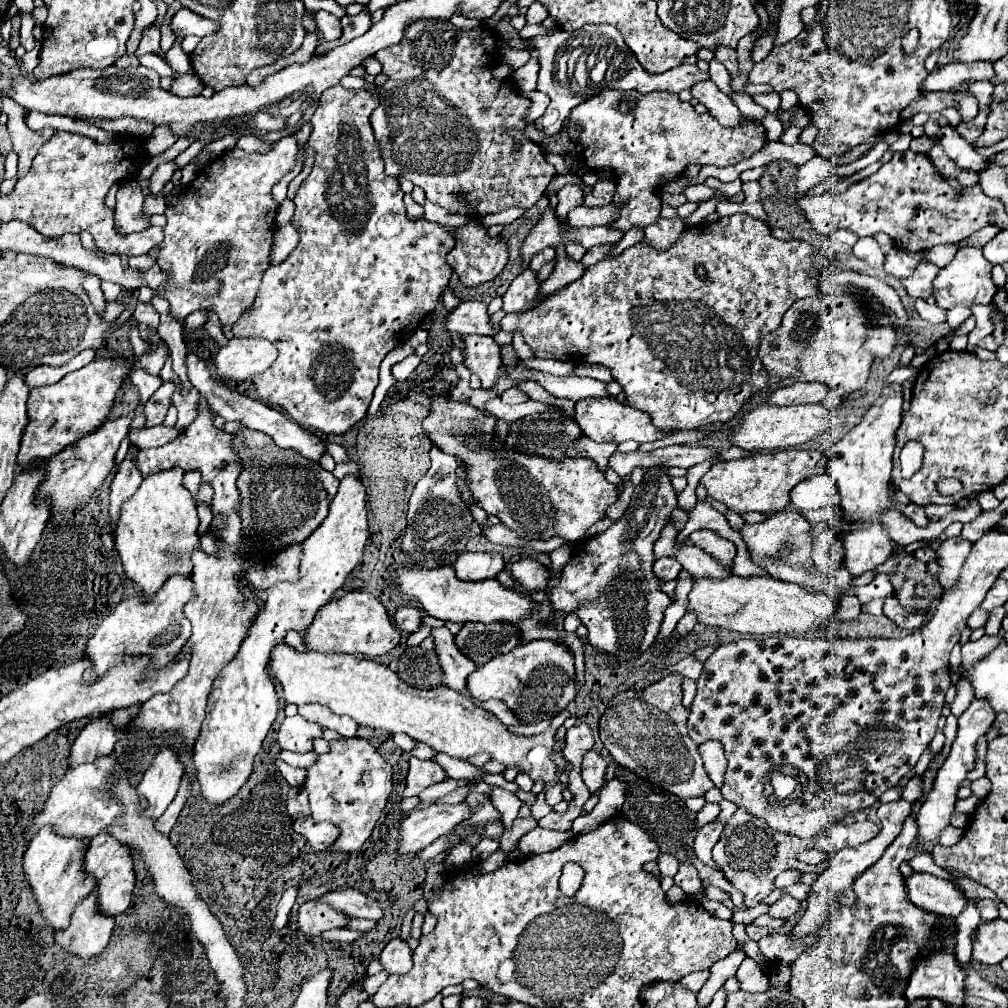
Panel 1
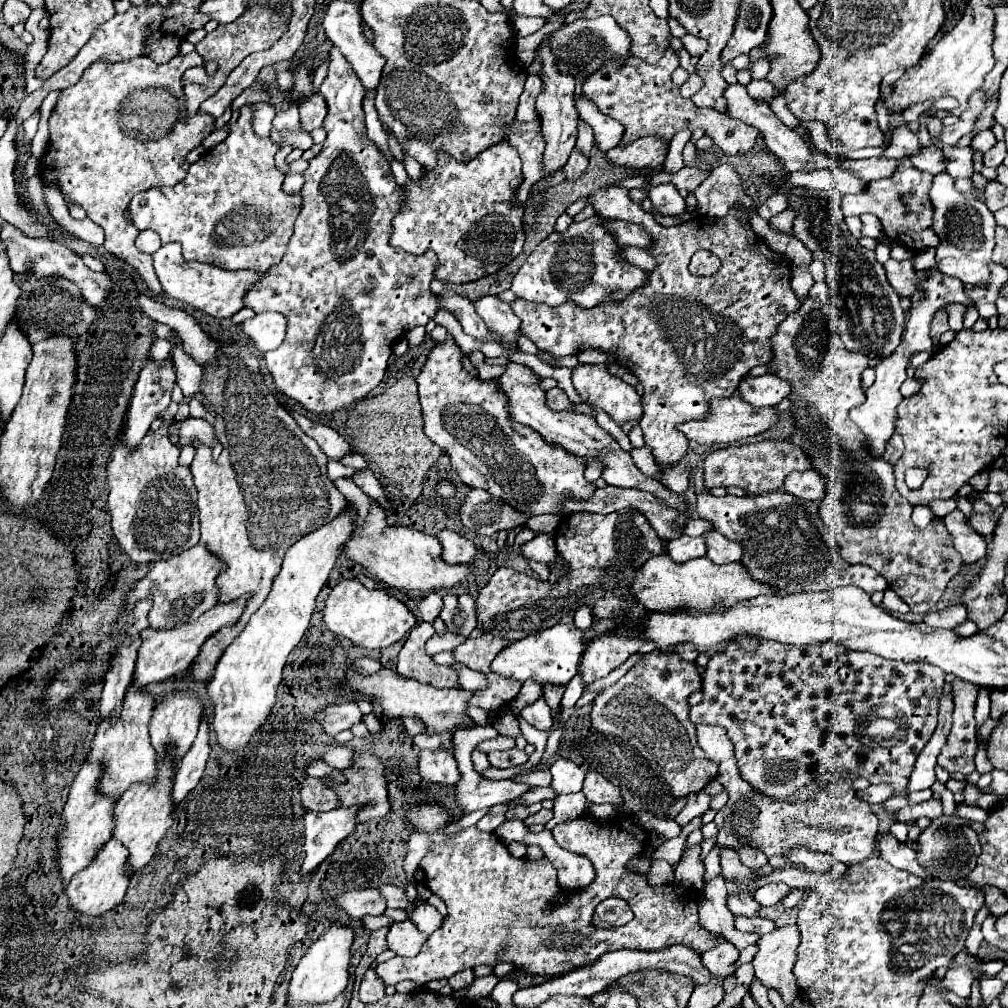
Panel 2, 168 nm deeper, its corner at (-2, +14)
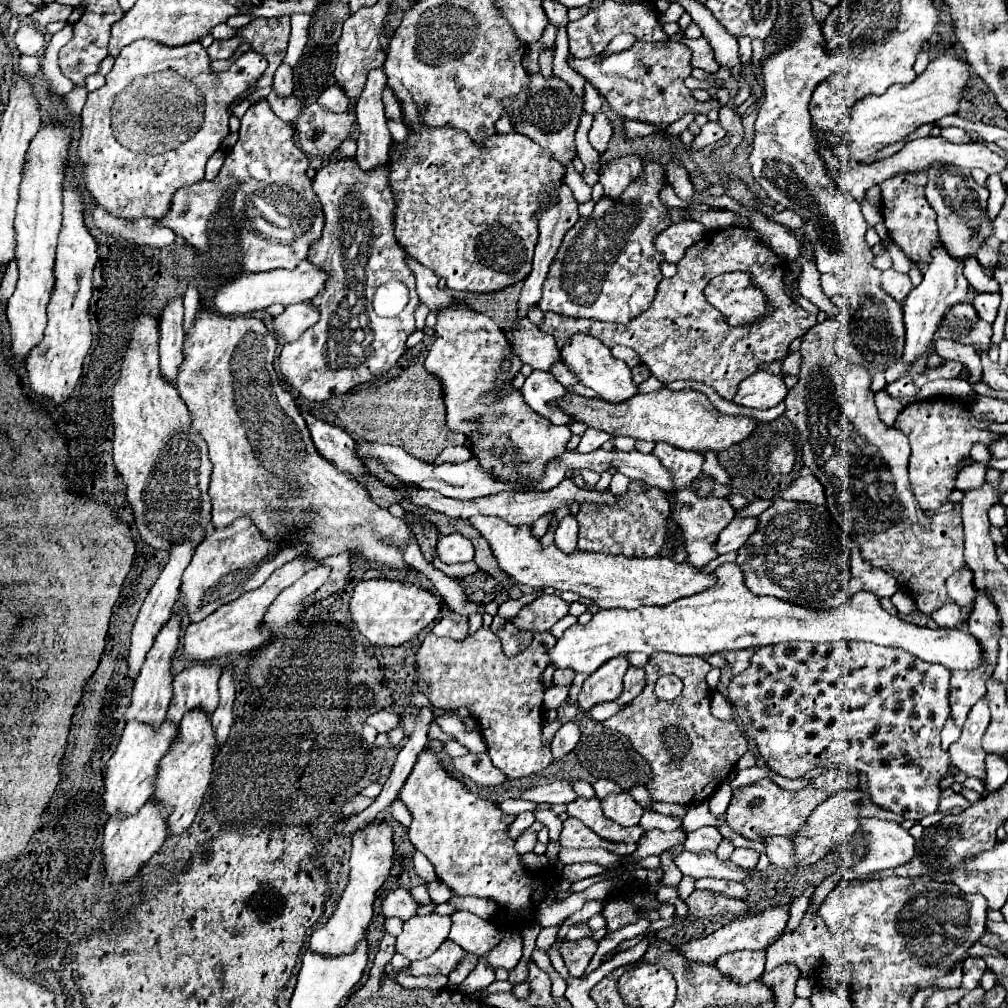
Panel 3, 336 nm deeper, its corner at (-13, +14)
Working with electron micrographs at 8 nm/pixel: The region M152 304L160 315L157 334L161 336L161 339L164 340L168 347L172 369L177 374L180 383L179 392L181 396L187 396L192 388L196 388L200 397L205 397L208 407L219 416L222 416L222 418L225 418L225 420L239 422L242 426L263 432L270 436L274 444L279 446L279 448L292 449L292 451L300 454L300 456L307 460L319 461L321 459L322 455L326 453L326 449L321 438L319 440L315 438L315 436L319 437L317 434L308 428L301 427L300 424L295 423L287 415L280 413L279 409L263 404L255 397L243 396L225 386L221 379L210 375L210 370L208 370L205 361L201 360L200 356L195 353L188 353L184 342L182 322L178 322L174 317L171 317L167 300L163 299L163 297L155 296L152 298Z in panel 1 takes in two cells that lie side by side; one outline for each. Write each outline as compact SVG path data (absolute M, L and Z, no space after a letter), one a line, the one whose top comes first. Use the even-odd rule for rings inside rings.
M153 297L152 304L160 315L157 334L161 336L168 347L172 369L177 374L180 383L179 392L181 396L187 396L194 387L188 378L186 364L188 350L184 342L182 322L178 322L174 317L171 317L169 304L163 297Z
M188 353L186 364L188 378L193 387L199 392L200 397L205 397L208 407L225 420L239 422L242 426L263 432L270 436L274 444L279 448L292 449L292 451L310 461L319 461L322 455L326 453L321 438L319 440L315 438L315 436L319 437L317 434L308 428L301 427L300 424L295 423L287 415L280 413L279 409L263 404L255 397L243 396L225 386L221 379L210 375L210 370L208 370L205 361L201 360L199 355Z

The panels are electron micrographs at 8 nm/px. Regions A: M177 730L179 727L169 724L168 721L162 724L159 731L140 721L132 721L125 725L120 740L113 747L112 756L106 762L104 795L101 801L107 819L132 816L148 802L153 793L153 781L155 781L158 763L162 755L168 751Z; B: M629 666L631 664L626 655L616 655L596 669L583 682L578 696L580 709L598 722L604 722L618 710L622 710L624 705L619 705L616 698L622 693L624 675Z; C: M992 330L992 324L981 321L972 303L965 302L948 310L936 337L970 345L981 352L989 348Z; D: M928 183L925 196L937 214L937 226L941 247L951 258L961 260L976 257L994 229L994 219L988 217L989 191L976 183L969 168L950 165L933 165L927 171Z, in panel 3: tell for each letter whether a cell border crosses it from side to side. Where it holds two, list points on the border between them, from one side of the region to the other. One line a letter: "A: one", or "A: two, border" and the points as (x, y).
A: one
B: two, border (615, 701), (606, 700), (598, 702), (588, 710), (588, 713)
C: one
D: one

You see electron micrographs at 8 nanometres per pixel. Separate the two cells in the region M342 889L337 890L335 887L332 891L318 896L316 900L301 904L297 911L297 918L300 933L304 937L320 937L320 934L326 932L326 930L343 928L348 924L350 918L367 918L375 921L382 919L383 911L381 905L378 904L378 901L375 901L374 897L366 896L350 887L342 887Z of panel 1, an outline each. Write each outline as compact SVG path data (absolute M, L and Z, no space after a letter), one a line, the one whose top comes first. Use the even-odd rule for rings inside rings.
M335 887L332 891L318 896L316 901L331 905L331 908L337 912L342 912L345 916L350 916L350 918L367 918L375 921L382 919L381 905L375 901L374 897L366 896L350 887L342 887L342 889L337 890Z
M316 900L301 904L297 918L300 933L304 937L320 937L326 930L345 927L350 920L350 916L345 916L342 912L331 908L331 905Z

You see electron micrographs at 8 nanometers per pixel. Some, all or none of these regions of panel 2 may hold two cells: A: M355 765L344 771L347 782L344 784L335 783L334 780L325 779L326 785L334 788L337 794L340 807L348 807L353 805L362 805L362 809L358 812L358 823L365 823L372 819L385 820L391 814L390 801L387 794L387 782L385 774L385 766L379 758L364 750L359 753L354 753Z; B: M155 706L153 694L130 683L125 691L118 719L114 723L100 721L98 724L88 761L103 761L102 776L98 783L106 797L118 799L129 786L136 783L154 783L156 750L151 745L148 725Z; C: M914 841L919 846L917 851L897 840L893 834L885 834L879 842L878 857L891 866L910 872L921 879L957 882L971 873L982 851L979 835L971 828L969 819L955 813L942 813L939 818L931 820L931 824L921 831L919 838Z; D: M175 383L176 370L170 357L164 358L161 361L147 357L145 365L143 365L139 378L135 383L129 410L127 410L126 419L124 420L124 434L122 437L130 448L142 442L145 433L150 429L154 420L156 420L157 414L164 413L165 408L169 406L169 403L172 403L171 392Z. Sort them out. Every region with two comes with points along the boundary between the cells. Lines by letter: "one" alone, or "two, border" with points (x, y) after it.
A: one
B: one
C: two, border (916, 851), (916, 860), (927, 873), (928, 879)
D: one

